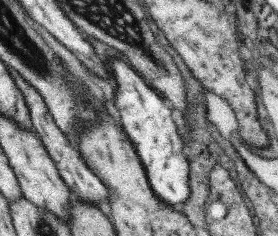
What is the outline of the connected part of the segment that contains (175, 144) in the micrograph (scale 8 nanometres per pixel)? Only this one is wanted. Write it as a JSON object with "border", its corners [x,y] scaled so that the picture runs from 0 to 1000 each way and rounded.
{"border":[[[403,246],[385,258],[396,305],[421,347],[414,449],[428,466],[435,534],[457,564],[471,610],[525,712],[529,754],[558,822],[594,860],[658,864],[683,826],[683,703],[665,631],[665,602],[637,555],[615,500],[619,458],[511,331],[489,297],[439,250]]]}

